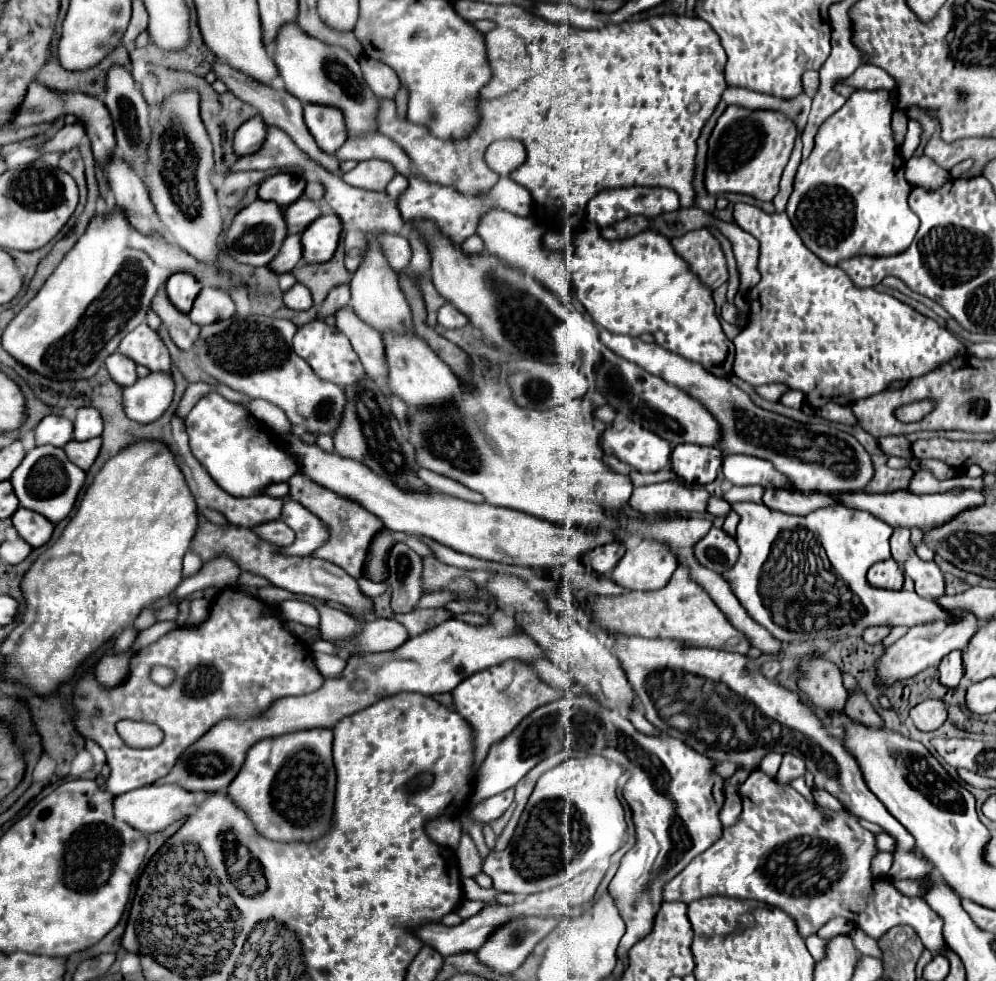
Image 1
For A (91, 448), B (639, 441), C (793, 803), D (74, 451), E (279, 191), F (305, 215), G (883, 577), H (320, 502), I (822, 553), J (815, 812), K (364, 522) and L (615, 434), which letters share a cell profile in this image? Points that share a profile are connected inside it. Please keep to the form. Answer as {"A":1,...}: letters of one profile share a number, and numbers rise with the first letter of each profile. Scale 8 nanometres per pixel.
{"A":1,"B":2,"C":3,"D":1,"E":4,"F":5,"G":6,"H":7,"I":8,"J":3,"K":7,"L":2}

